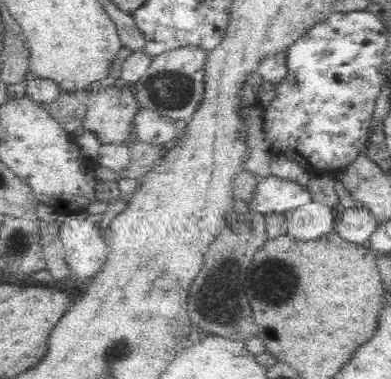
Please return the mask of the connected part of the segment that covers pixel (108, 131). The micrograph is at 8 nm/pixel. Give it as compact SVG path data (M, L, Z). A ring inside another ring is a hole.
M108 85L104 91L85 95L87 113L84 129L96 133L101 143L128 143L132 140L133 117L141 108L132 86Z

